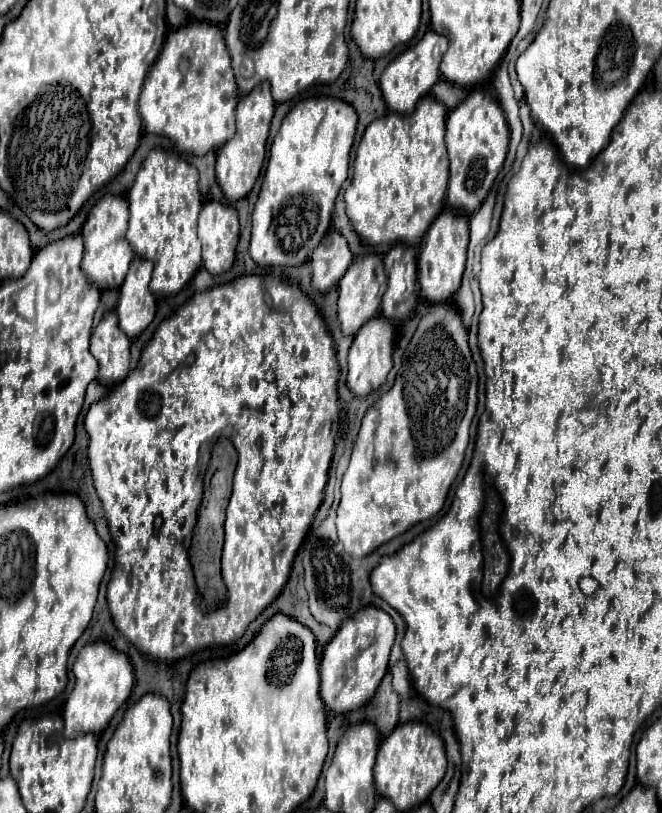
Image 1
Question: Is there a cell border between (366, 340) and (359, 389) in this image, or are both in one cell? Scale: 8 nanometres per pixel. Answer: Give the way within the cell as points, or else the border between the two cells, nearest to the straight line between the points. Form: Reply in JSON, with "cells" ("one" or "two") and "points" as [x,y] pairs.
{"cells":"one","points":[[376,364]]}

